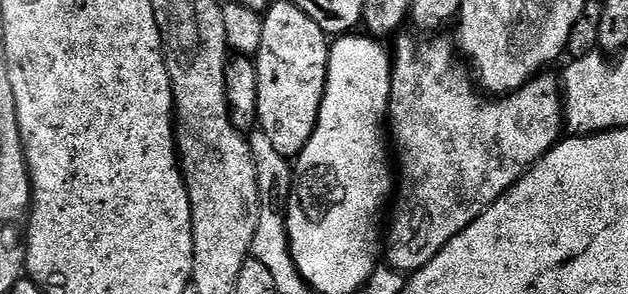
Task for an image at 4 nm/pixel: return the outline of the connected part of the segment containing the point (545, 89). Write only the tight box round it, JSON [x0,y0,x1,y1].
[384,36,564,274]

